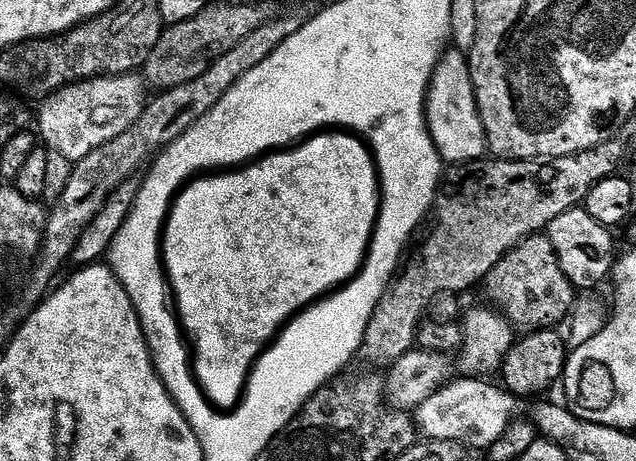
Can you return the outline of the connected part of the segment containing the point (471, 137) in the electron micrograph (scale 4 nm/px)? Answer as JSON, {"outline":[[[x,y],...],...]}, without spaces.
{"outline":[[[448,49],[439,58],[439,64],[435,66],[435,72],[431,78],[431,84],[427,86],[427,128],[435,142],[435,148],[439,151],[439,157],[447,165],[476,162],[488,154],[489,140],[487,130],[477,109],[477,97],[473,89],[473,77],[468,56],[462,51]]]}

